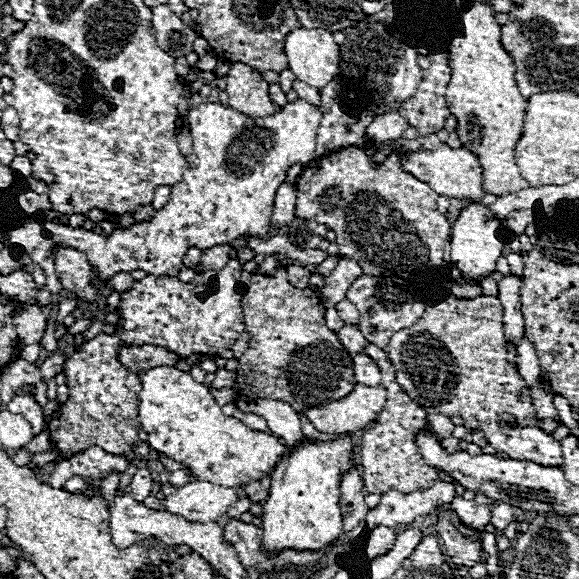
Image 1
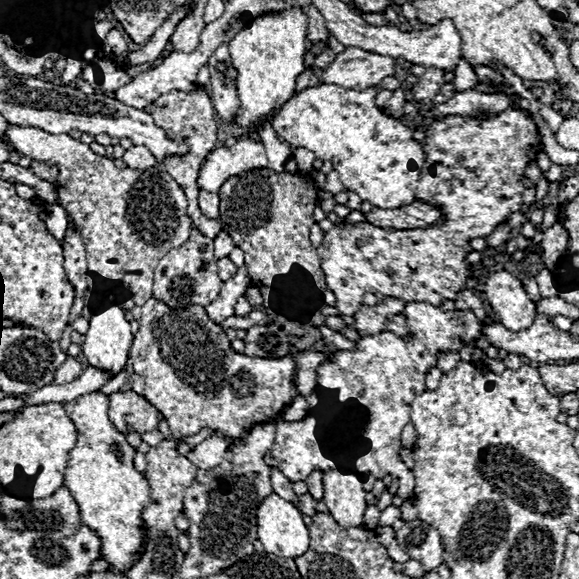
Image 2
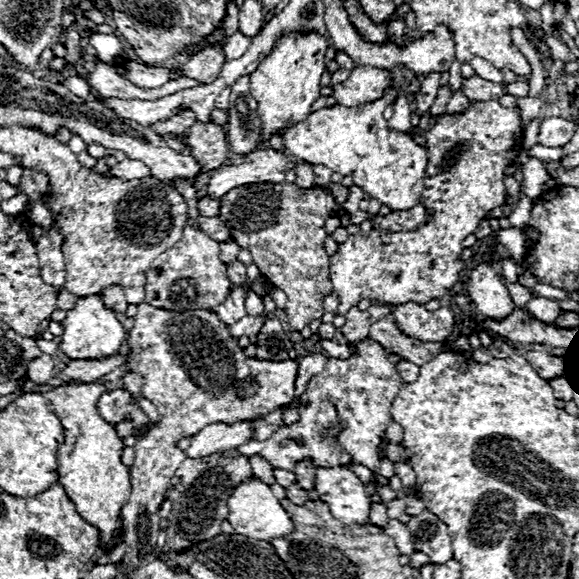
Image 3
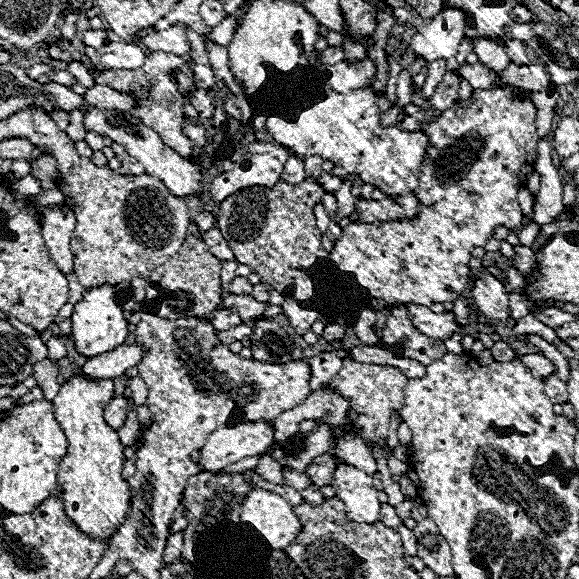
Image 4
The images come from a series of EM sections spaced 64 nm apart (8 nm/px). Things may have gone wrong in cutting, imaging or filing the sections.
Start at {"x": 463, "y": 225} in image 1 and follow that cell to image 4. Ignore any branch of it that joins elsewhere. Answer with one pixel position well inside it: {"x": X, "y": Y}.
{"x": 99, "y": 328}

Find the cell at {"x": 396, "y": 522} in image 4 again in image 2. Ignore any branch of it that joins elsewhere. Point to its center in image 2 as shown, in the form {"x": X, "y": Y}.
{"x": 372, "y": 514}

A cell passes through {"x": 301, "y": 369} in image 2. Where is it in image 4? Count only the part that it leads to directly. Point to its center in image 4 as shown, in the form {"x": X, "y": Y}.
{"x": 323, "y": 367}

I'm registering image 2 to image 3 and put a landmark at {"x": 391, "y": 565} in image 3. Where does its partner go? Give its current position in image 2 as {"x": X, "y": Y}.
{"x": 383, "y": 572}

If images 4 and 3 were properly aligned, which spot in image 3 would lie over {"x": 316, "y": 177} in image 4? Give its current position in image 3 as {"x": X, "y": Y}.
{"x": 325, "y": 188}

